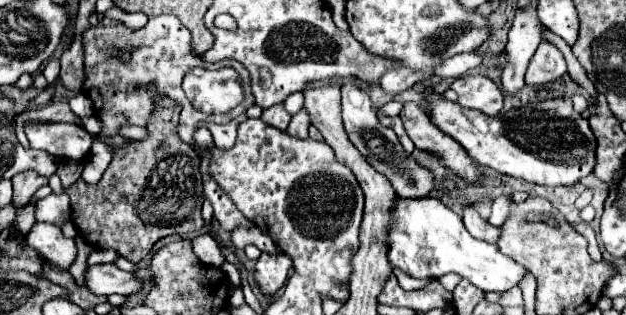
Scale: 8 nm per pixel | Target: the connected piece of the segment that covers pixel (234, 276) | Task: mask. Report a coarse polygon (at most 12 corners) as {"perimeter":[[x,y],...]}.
{"perimeter":[[226,261],[221,266],[233,286],[240,285],[240,272]]}

